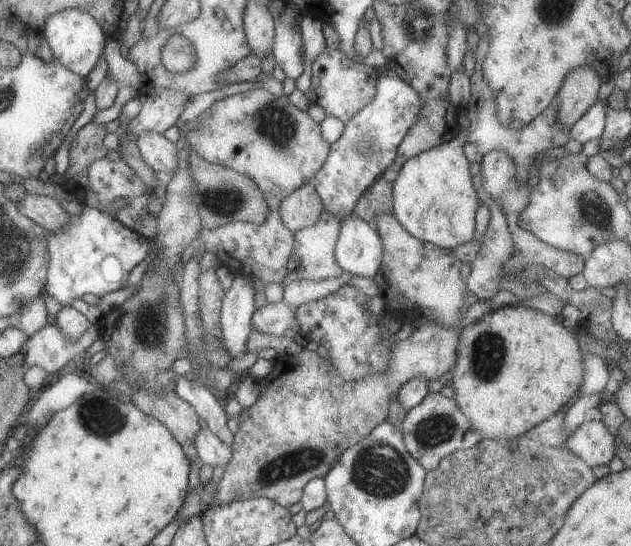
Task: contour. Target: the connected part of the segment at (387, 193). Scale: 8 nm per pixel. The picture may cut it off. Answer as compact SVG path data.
M378 178L370 187L366 188L366 191L358 197L358 201L356 201L353 207L354 215L358 215L362 221L366 221L366 223L373 224L374 215L378 215L384 211L384 213L392 213L392 194L391 194L392 184L386 183L386 181L382 181L382 178Z

